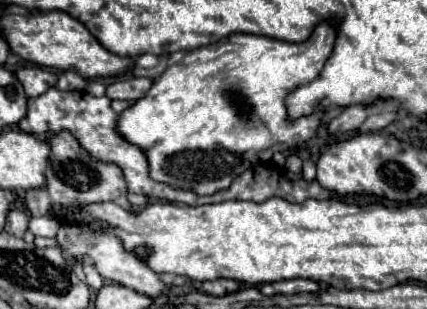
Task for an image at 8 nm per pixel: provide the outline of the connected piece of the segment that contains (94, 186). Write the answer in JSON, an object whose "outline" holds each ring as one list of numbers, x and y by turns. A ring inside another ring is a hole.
{"outline":[[61,131,59,135,49,139,51,145,51,155,49,155,49,165,47,165,47,187,43,189,31,189,25,193,29,211,33,217,39,215,49,215,51,205,85,205,93,201,113,201,121,205,123,209,131,211,131,205,127,201,127,187,123,173,117,165,113,163,101,163,95,157,91,157,75,139,71,133]]}

